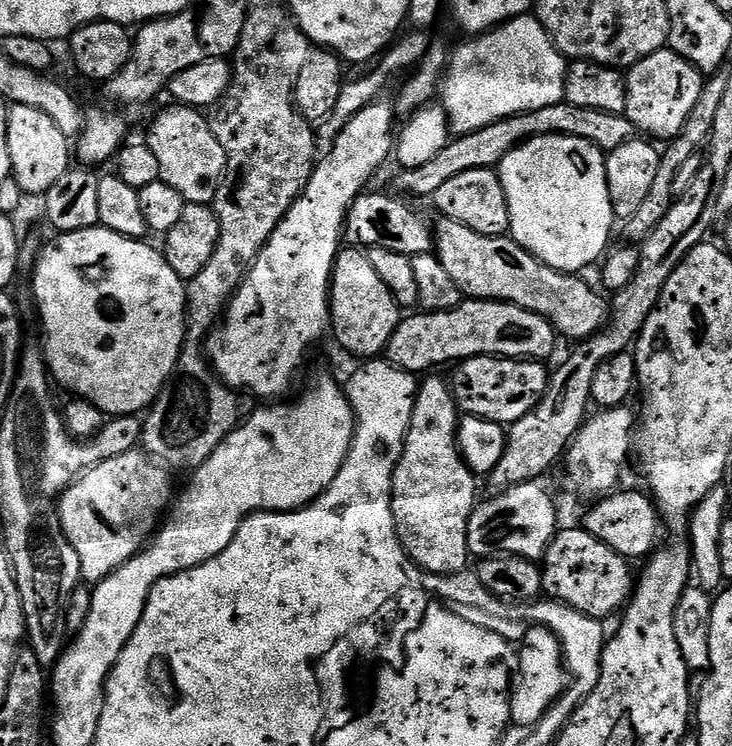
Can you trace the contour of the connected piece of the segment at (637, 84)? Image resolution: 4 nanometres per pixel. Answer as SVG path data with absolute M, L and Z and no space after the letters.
M668 46L659 48L654 54L632 65L627 69L626 79L628 85L624 115L635 126L637 133L660 142L674 139L682 126L686 126L686 118L690 118L690 110L694 110L694 105L698 103L698 94L702 94L705 82L699 68Z

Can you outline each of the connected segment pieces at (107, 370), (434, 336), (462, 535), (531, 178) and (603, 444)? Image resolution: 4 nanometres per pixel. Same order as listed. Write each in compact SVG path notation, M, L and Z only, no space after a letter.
M99 226L94 228L87 228L86 230L78 230L77 232L61 232L55 237L57 240L52 240L48 245L39 249L36 258L36 267L32 269L30 273L30 279L32 279L32 296L36 299L36 308L40 311L40 324L44 327L44 344L42 343L42 351L44 354L45 361L48 366L51 379L55 381L57 385L61 384L66 391L72 392L73 397L81 400L88 400L94 406L98 406L105 412L109 417L114 416L130 416L133 414L140 414L145 411L151 405L152 401L155 400L158 393L164 389L165 382L168 381L168 375L176 369L176 363L180 357L180 351L184 348L184 341L186 339L186 284L185 281L181 280L178 274L174 274L174 269L170 267L170 262L166 262L163 251L159 247L151 248L148 242L144 240L132 240L129 236L123 236L118 234L114 230L109 228L101 228Z
M465 299L457 308L449 312L417 311L401 319L386 347L387 363L405 372L413 374L428 374L439 364L455 365L461 360L469 360L472 356L505 356L507 360L539 360L547 361L547 356L556 348L558 333L546 318L534 314L525 308L513 304L504 304L500 300L470 300Z
M428 374L419 381L416 398L412 402L412 417L404 439L404 449L392 475L392 513L396 536L405 554L424 572L454 576L469 566L468 522L478 503L477 473L468 467L457 444L458 409L449 381L440 374Z
M536 136L507 152L498 171L510 210L511 239L521 244L534 258L559 272L580 274L596 259L597 263L609 247L608 239L614 225L605 159L605 153L599 148L577 136Z
M631 407L605 408L589 415L581 424L563 457L568 488L587 502L595 502L615 491L620 480L620 467L628 460L634 448L634 412Z

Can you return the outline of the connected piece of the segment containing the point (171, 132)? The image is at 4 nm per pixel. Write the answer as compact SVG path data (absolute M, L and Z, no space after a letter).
M171 107L153 122L152 129L146 135L146 143L150 150L154 150L154 158L158 158L160 179L166 182L166 186L174 186L185 202L211 205L224 177L226 154L218 138L214 138L208 116L201 109Z

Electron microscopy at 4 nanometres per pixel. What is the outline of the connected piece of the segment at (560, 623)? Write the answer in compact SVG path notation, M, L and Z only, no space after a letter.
M548 598L541 599L539 602L525 603L521 607L524 608L521 612L516 609L519 607L508 602L501 603L499 607L501 614L509 616L512 620L521 616L526 622L525 625L549 628L560 643L560 651L564 654L564 667L570 673L570 683L559 700L555 700L548 708L552 711L552 724L560 724L564 716L572 716L578 705L592 693L592 687L596 685L600 677L600 653L606 643L606 635L604 636L603 630L600 629L601 621Z

